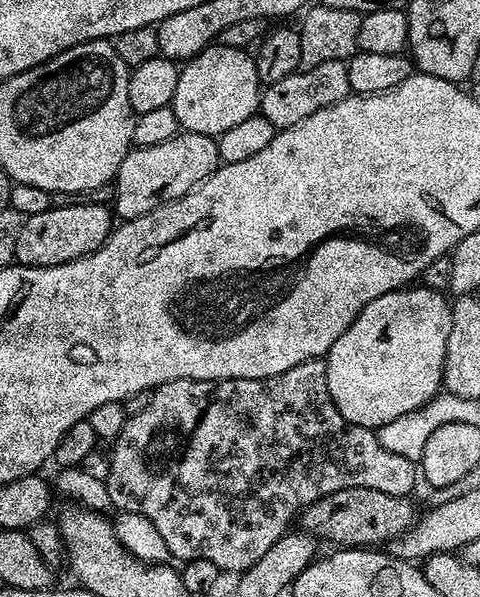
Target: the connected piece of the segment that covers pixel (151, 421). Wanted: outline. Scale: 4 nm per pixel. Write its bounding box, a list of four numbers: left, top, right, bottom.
[106,358,418,573]

